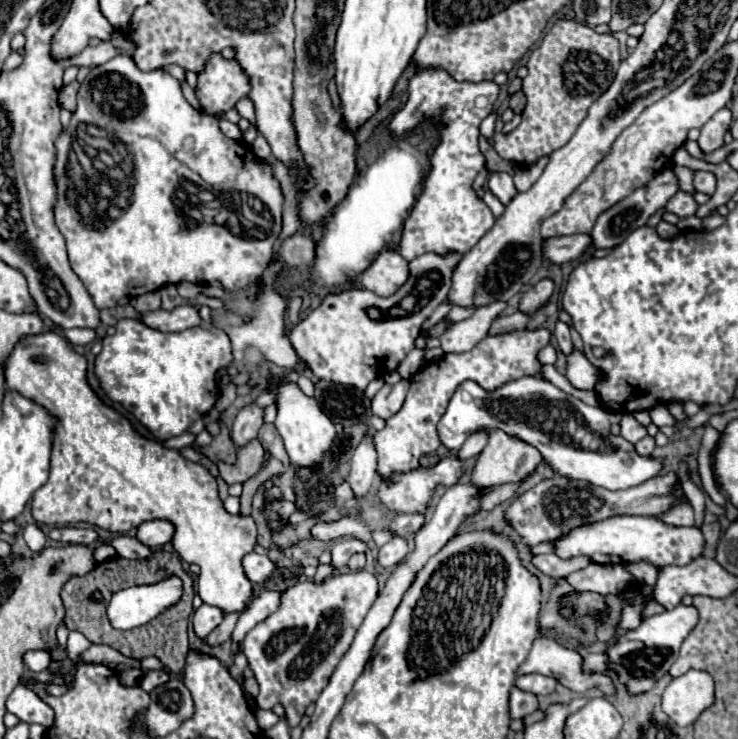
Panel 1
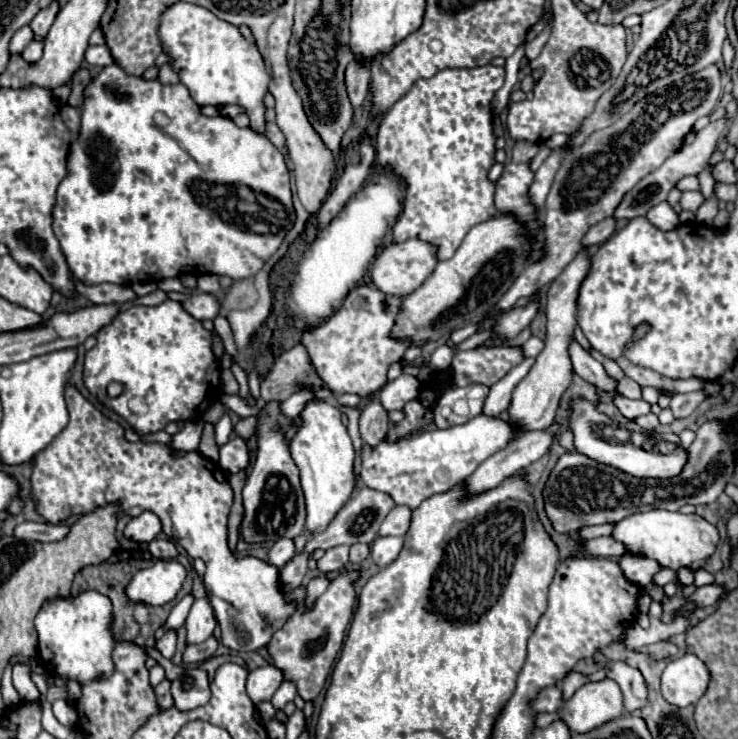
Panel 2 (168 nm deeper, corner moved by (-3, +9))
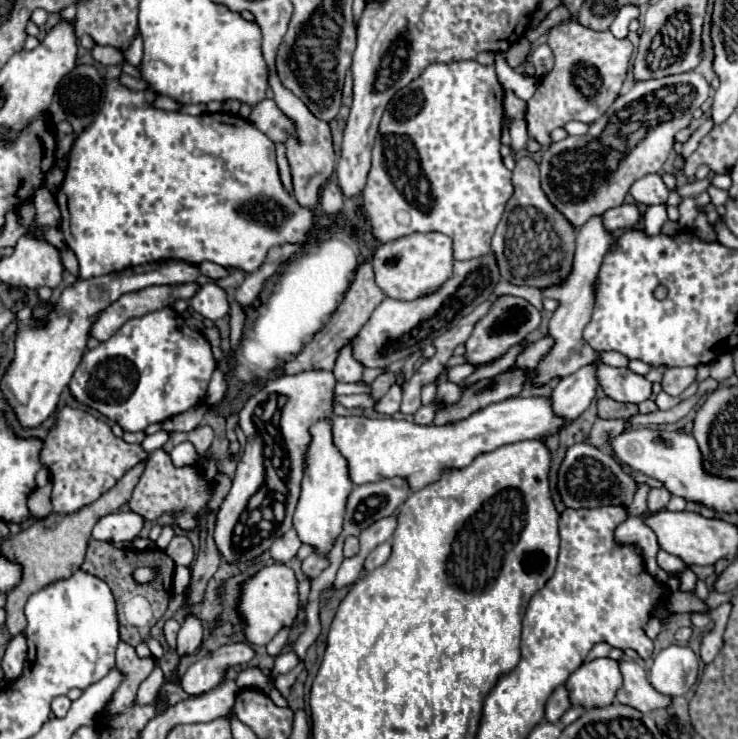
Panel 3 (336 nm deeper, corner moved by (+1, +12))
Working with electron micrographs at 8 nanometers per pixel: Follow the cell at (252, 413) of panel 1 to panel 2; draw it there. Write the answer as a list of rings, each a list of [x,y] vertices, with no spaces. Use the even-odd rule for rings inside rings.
[[[299,343],[279,355],[267,377],[261,381],[261,397],[265,401],[285,401],[297,391],[319,391],[323,387],[325,383],[311,365],[305,345]]]

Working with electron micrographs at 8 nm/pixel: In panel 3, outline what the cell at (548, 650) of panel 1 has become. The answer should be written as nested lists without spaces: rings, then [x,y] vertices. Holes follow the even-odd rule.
[[[629,660],[629,662],[619,662],[619,670],[623,674],[623,686],[617,692],[617,700],[625,706],[631,706],[639,712],[651,712],[653,708],[663,708],[669,704],[671,698],[661,696],[647,680],[645,670]]]

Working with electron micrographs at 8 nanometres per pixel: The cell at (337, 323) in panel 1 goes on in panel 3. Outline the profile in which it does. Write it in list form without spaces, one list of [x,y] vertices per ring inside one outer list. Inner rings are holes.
[[[347,342],[347,344],[339,350],[337,360],[335,360],[333,374],[335,374],[337,382],[357,384],[357,382],[361,382],[363,370],[365,370],[365,366],[353,356],[353,342]]]

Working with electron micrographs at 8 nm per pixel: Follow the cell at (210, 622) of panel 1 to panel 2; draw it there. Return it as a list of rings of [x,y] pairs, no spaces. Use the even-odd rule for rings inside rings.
[[[195,599],[189,615],[187,615],[187,645],[197,645],[203,643],[213,635],[215,629],[215,617],[213,609],[207,599]]]

